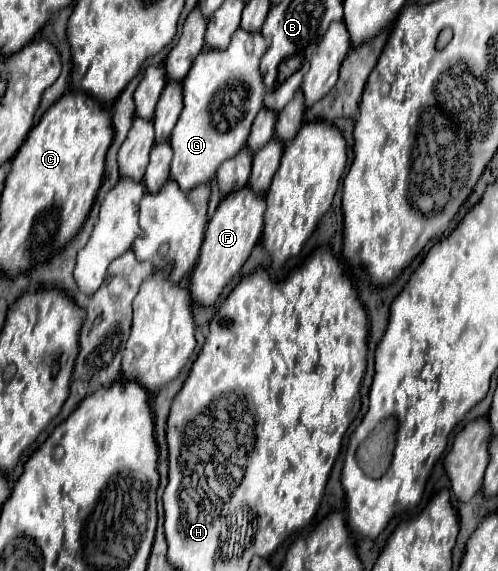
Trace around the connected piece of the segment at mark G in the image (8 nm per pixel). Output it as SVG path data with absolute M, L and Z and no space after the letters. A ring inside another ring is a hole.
M238 28L232 36L232 42L226 50L210 50L204 48L198 58L194 60L190 72L182 80L184 88L184 110L178 118L178 124L174 126L170 136L170 146L174 150L170 166L170 177L178 182L180 190L194 190L194 186L206 184L214 178L218 166L232 158L248 140L252 122L256 114L262 110L262 98L264 98L264 86L262 76L258 72L262 54L266 52L266 38L262 38L260 32L246 32ZM236 82L242 82L248 86L248 102L242 108L242 114L238 120L218 120L214 124L210 114L210 102L214 96L226 86L232 86Z

